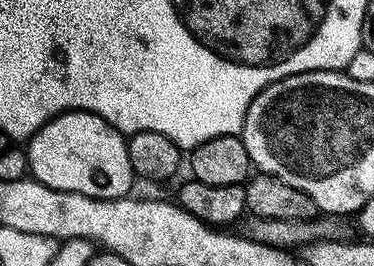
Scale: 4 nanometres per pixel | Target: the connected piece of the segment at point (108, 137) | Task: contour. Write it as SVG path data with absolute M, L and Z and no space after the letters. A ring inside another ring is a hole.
M68 110L58 118L52 118L34 132L27 142L29 156L29 174L37 181L47 184L47 188L55 188L63 192L79 192L92 198L123 198L130 193L135 183L135 175L131 168L129 143L126 135L122 134L107 120L98 114L86 110Z

